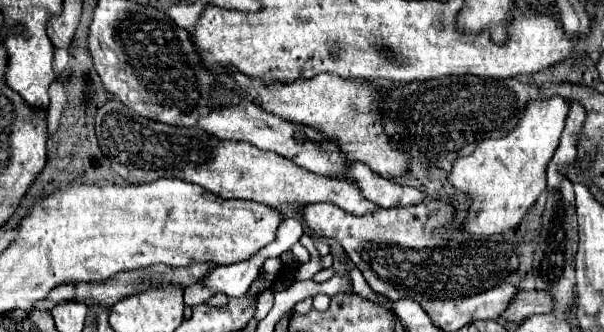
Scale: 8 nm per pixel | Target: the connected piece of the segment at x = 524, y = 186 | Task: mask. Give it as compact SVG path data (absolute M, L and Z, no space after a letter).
M563 97L533 99L523 109L521 119L519 119L517 127L511 129L511 133L505 133L505 135L495 137L495 139L481 141L471 155L459 157L453 163L453 169L451 169L451 175L449 175L451 183L457 189L471 195L469 217L463 225L463 229L469 235L489 237L489 235L497 235L497 233L503 233L503 231L519 225L519 221L523 219L527 209L537 201L537 197L545 189L545 181L547 181L545 171L547 171L547 165L551 161L551 155L555 153L555 147L559 145L559 139L561 139L561 133L563 133L563 127L565 127L565 119L567 119L567 111L569 111L569 103Z

